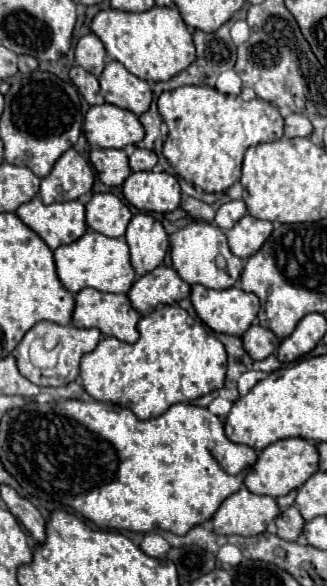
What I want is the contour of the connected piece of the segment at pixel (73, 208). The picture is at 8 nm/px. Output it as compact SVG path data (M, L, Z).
M32 198L22 204L16 214L50 246L50 250L76 242L88 230L84 204L78 200L44 204L40 198Z

